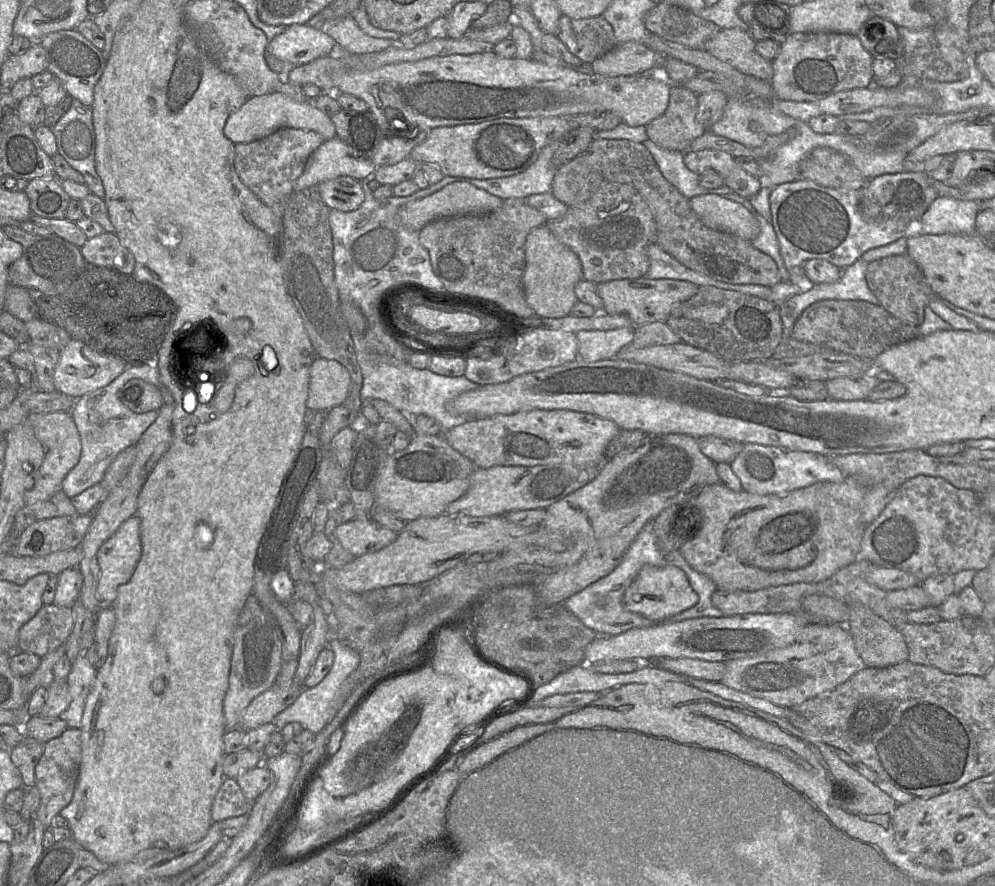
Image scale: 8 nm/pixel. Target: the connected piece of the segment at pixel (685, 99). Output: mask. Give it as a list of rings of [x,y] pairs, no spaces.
[[[673,84],[665,113],[646,125],[648,139],[658,147],[685,152],[695,139],[707,131],[696,118],[697,110],[698,95],[684,85]]]

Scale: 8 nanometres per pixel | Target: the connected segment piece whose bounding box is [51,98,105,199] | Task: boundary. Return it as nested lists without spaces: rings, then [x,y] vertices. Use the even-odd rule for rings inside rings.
[[[72,99],[70,108],[51,128],[57,145],[57,152],[85,178],[90,193],[104,199],[103,182],[95,169],[96,137],[91,107],[85,106],[77,99]]]

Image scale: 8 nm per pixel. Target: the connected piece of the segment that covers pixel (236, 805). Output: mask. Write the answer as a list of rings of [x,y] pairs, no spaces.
[[[234,778],[223,780],[211,807],[212,821],[221,822],[225,819],[247,815],[252,807]]]

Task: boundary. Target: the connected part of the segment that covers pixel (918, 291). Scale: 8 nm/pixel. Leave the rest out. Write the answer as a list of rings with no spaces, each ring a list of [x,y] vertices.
[[[891,255],[867,265],[866,281],[879,304],[893,316],[920,327],[925,319],[925,307],[937,298],[918,264],[908,255]]]

